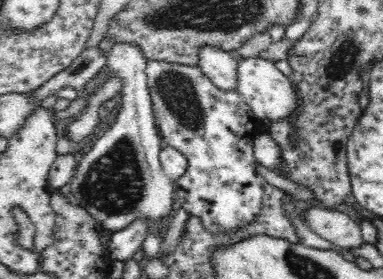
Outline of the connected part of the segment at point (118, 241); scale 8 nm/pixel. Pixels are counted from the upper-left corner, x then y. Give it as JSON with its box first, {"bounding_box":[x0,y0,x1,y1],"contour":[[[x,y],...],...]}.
{"bounding_box":[107,220,149,260],"contour":[[[136,220],[128,228],[111,234],[107,242],[107,251],[112,260],[130,260],[141,249],[149,226],[145,220]]]}

